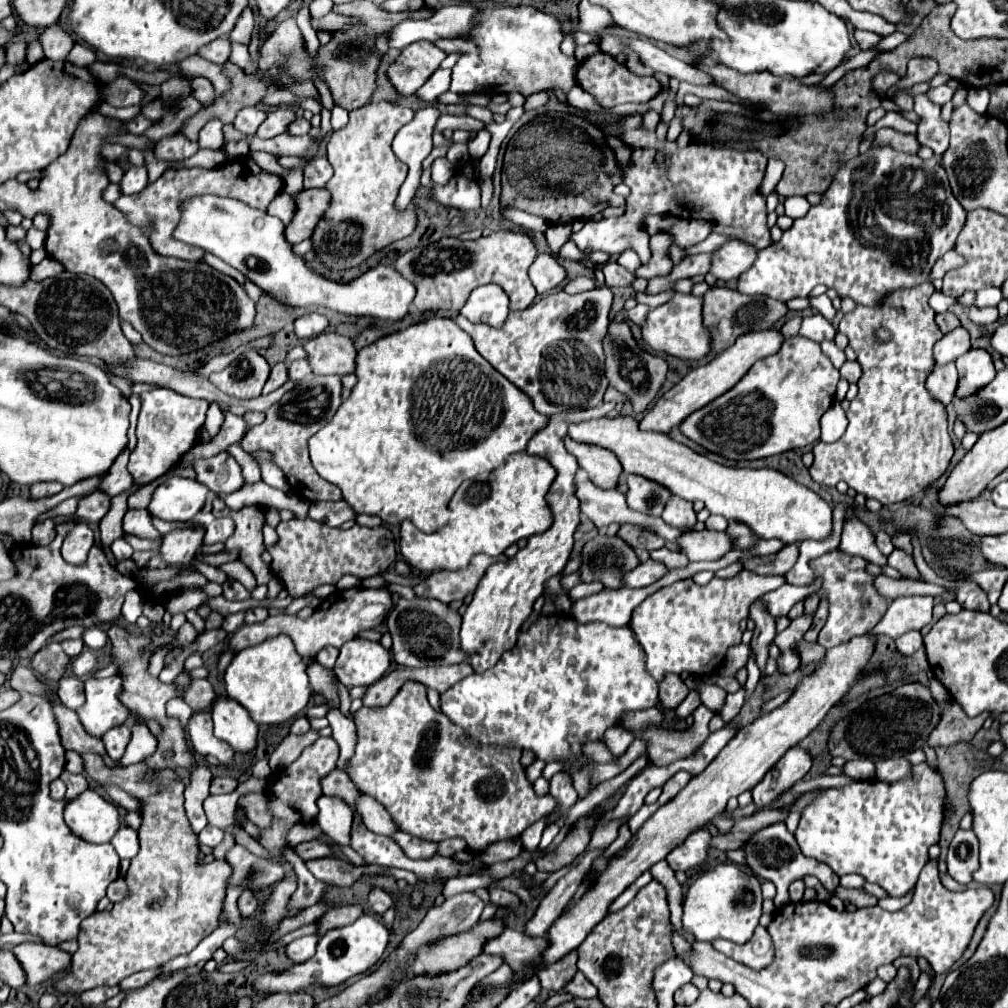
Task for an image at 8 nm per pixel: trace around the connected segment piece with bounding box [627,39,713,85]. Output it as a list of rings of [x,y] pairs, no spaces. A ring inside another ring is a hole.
[[[627,39],[627,43],[635,53],[639,53],[639,57],[645,65],[653,67],[659,73],[665,73],[667,77],[675,77],[677,81],[687,81],[693,85],[713,83],[713,77],[707,75],[705,71],[671,57],[669,53],[665,53],[663,49],[659,49],[657,45],[653,45],[645,39]]]

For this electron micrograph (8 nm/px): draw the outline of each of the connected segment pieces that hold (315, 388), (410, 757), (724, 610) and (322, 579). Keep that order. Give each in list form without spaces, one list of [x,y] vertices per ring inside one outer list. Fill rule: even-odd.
[[[309,375],[307,379],[299,381],[297,387],[293,387],[293,391],[285,395],[285,399],[269,407],[267,419],[261,425],[251,427],[239,445],[249,453],[253,451],[273,453],[273,461],[285,473],[293,495],[299,495],[301,499],[307,499],[309,503],[341,501],[341,491],[317,475],[307,453],[309,437],[315,435],[323,425],[327,425],[333,419],[339,405],[341,405],[341,377],[339,375]]]
[[[407,681],[387,707],[361,707],[355,713],[355,725],[359,743],[351,759],[349,775],[361,791],[373,795],[387,809],[399,831],[433,843],[461,837],[467,849],[481,853],[497,841],[517,839],[541,817],[559,813],[557,801],[551,795],[539,797],[533,791],[533,785],[525,777],[525,767],[519,761],[521,751],[515,747],[481,747],[481,743],[469,739],[461,727],[429,705],[425,685],[417,681]]]
[[[739,571],[735,577],[713,577],[707,585],[697,585],[693,579],[677,581],[647,597],[631,619],[633,633],[647,655],[647,671],[661,681],[667,673],[691,673],[695,677],[715,675],[729,647],[741,643],[741,619],[747,619],[749,605],[785,583],[785,577],[761,577],[751,571]]]
[[[291,519],[277,525],[279,541],[273,547],[265,547],[273,561],[271,571],[283,583],[289,597],[301,597],[311,593],[319,585],[335,585],[345,573],[353,573],[359,579],[379,575],[395,563],[395,539],[393,533],[385,527],[361,527],[353,525],[351,529],[333,529],[325,523],[313,519]],[[287,537],[287,539],[281,539]],[[389,541],[391,541],[391,565],[389,565]]]

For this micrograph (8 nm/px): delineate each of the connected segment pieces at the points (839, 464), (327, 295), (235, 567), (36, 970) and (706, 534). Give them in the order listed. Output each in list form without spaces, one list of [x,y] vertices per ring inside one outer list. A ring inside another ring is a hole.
[[[921,283],[909,291],[891,291],[885,297],[885,307],[861,307],[857,305],[847,313],[839,323],[839,333],[849,337],[849,345],[857,353],[857,361],[863,367],[863,377],[859,379],[859,393],[847,409],[847,431],[835,443],[817,443],[813,447],[815,461],[809,467],[813,481],[835,487],[839,481],[845,481],[857,493],[877,499],[881,505],[899,503],[911,499],[915,493],[921,493],[933,481],[937,481],[953,457],[953,443],[947,433],[947,413],[941,403],[937,403],[925,391],[925,379],[933,371],[933,345],[943,337],[935,323],[935,313],[929,307],[929,297],[935,291],[933,283]],[[877,327],[887,327],[893,335],[889,343],[877,343],[873,331]]]
[[[215,195],[185,199],[185,203],[181,203],[181,219],[173,231],[173,239],[213,253],[285,305],[321,305],[351,317],[399,321],[409,313],[415,297],[413,283],[391,265],[377,265],[345,285],[323,279],[305,265],[303,257],[291,251],[291,245],[285,241],[285,225],[277,217],[271,217],[267,211],[251,209],[237,199]]]
[[[241,561],[227,563],[227,565],[223,565],[223,567],[221,567],[221,571],[225,571],[229,577],[233,577],[233,579],[241,581],[243,587],[245,587],[247,591],[253,591],[253,589],[257,587],[257,581],[255,581],[253,573],[251,573],[251,571],[249,571]]]
[[[19,943],[13,947],[13,955],[17,955],[17,961],[25,967],[27,985],[39,985],[55,977],[71,963],[69,953],[43,943]]]
[[[693,531],[681,535],[677,545],[685,551],[689,561],[715,561],[733,549],[733,539],[723,531]]]

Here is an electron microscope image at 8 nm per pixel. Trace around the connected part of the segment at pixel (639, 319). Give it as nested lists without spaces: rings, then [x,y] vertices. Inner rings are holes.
[[[639,303],[639,305],[635,305],[633,309],[629,309],[629,311],[625,313],[625,321],[627,321],[627,323],[635,323],[635,325],[643,325],[647,313],[649,313],[649,307]]]

